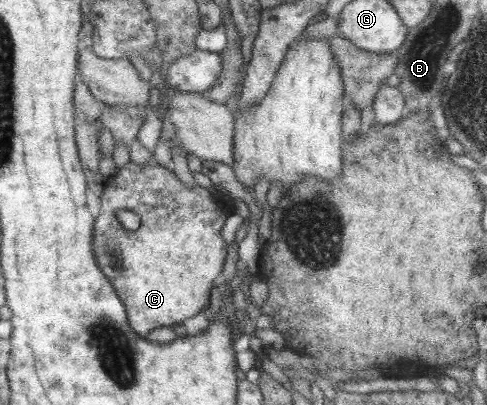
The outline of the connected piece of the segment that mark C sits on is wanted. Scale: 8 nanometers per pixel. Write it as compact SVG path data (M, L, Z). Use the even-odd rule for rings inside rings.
M130 161L127 165L124 165L119 169L115 176L108 179L102 197L102 210L100 216L96 218L94 232L95 253L99 265L102 267L105 275L110 277L110 280L114 283L115 289L119 292L119 295L122 296L123 301L126 303L130 324L143 338L147 337L147 335L149 335L153 329L157 329L157 327L182 325L181 323L183 323L185 319L195 317L197 313L201 313L201 311L207 307L209 297L211 297L211 291L213 291L213 287L215 287L219 282L222 275L221 271L223 271L225 261L227 261L227 248L229 248L229 245L227 245L227 241L221 237L221 229L223 229L223 225L225 225L227 217L229 217L231 213L235 213L235 208L232 210L232 207L230 207L231 201L228 202L225 198L215 196L215 194L211 193L209 189L205 189L205 187L200 187L198 185L194 188L187 187L187 185L181 183L181 181L175 177L175 173L173 173L173 171L165 168L165 166L155 163L141 166ZM123 208L133 210L142 217L142 224L139 230L131 232L125 229L123 224L116 218L116 211Z

